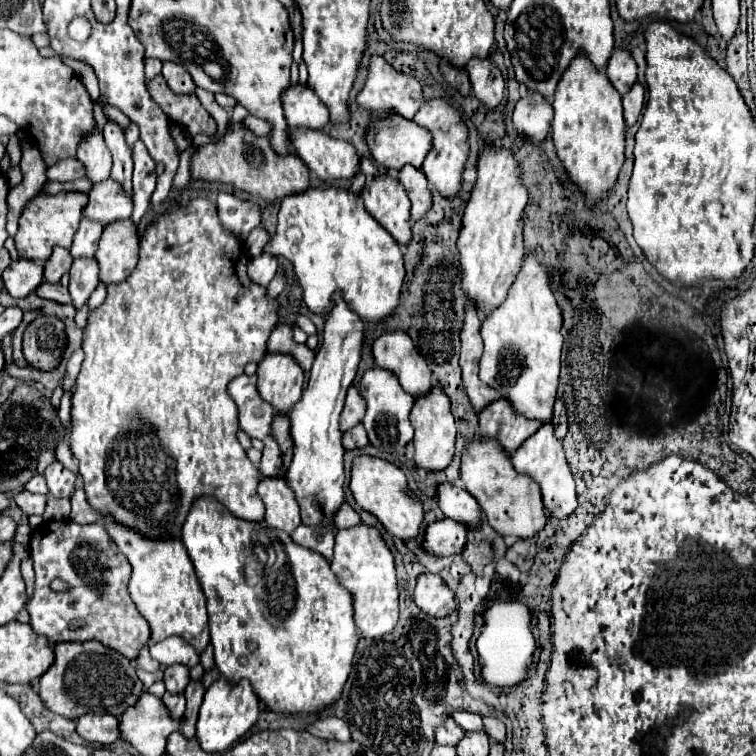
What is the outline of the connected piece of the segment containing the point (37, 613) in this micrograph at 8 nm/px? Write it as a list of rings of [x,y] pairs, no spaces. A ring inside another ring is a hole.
[[[51,520],[43,522],[39,528],[31,534],[31,560],[35,568],[35,592],[27,600],[25,610],[31,618],[31,628],[37,632],[37,636],[45,636],[49,642],[85,642],[85,640],[97,640],[105,644],[107,648],[113,648],[115,652],[121,652],[125,658],[135,660],[143,646],[147,646],[151,638],[151,628],[147,620],[137,612],[137,606],[133,604],[129,596],[129,576],[131,576],[131,564],[125,560],[117,544],[113,544],[113,538],[105,532],[105,526],[99,522],[79,526],[71,520]],[[53,578],[61,578],[65,584],[69,584],[69,590],[55,592],[51,590]],[[73,620],[81,620],[83,626],[71,628]]]

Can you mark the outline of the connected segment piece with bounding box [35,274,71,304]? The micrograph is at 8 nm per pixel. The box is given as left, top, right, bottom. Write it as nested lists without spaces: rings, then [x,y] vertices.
[[[65,274],[61,278],[59,284],[49,284],[49,282],[43,282],[41,288],[37,288],[37,296],[41,298],[47,298],[47,300],[53,300],[53,302],[59,302],[59,304],[69,304],[71,298],[69,298],[69,292],[67,292],[67,282],[69,282],[69,276]]]

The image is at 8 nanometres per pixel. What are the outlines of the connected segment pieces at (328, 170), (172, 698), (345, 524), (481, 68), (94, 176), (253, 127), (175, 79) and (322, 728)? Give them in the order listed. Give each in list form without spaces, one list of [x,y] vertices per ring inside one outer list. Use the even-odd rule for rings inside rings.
[[[289,128],[289,132],[293,134],[295,154],[317,178],[325,182],[351,180],[359,172],[359,154],[351,144],[335,140],[321,130]]]
[[[165,692],[163,702],[167,704],[169,714],[173,716],[173,720],[179,720],[183,716],[183,712],[185,712],[185,698],[183,698],[183,694],[169,694],[169,692]]]
[[[345,502],[343,508],[335,514],[335,518],[337,518],[337,528],[353,528],[353,526],[359,526],[359,522],[361,522],[359,514],[357,514],[347,502]]]
[[[473,58],[467,68],[469,78],[471,78],[471,86],[473,86],[473,96],[487,108],[487,110],[495,110],[501,100],[503,100],[503,88],[505,82],[501,78],[501,72],[495,68],[495,64],[487,58],[487,60],[479,60]]]
[[[95,130],[89,140],[79,144],[77,150],[77,160],[83,162],[85,170],[87,170],[87,178],[93,184],[105,182],[109,178],[111,172],[111,154],[103,142],[103,136]]]
[[[247,116],[245,120],[241,120],[241,124],[245,124],[255,136],[267,136],[271,132],[271,126],[265,120],[257,120],[253,116]]]
[[[163,62],[161,74],[169,88],[177,94],[191,94],[195,92],[195,84],[193,84],[193,78],[189,76],[189,72],[185,72],[185,68],[181,68],[181,64],[169,64],[169,62]]]
[[[319,718],[313,726],[307,728],[313,736],[323,740],[337,740],[337,742],[349,742],[349,728],[339,718]]]

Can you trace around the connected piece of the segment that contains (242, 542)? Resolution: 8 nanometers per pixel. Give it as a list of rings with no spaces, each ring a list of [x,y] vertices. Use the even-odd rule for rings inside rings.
[[[211,496],[193,504],[181,540],[207,596],[211,644],[221,676],[231,686],[249,680],[263,706],[281,716],[319,714],[335,706],[351,674],[359,634],[353,624],[351,594],[337,582],[329,562],[321,554],[297,546],[289,534],[269,528],[265,522],[245,522],[231,516]]]

